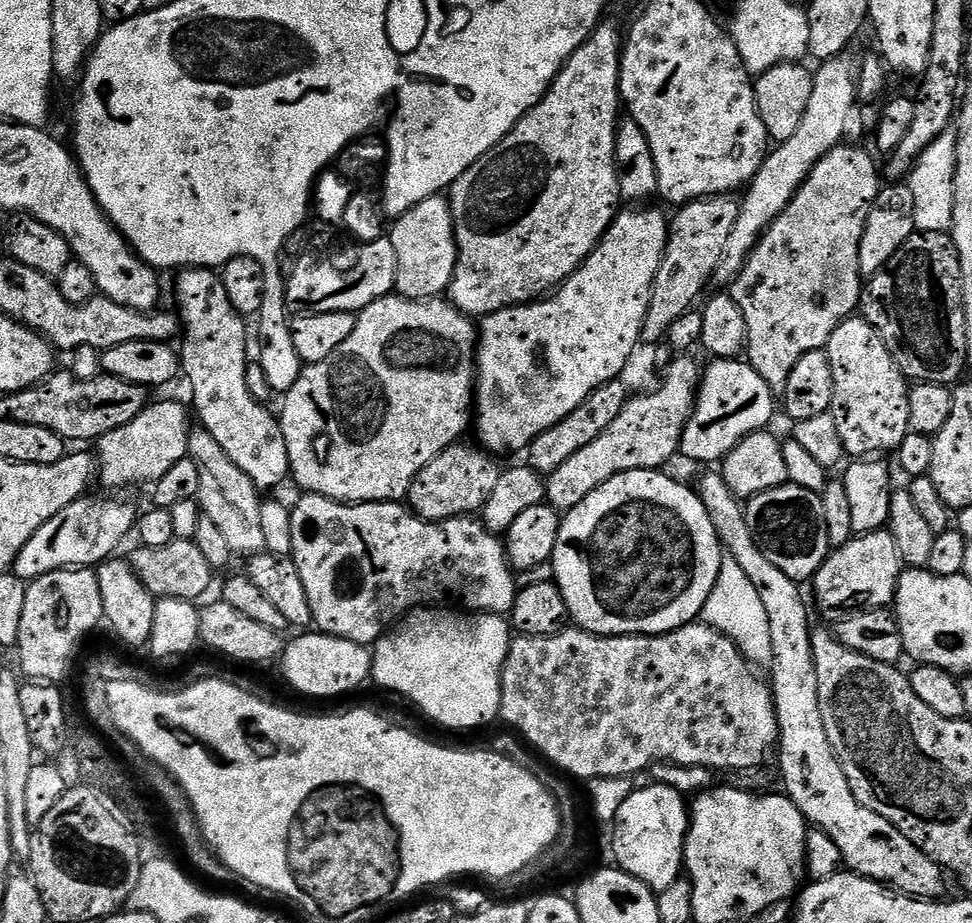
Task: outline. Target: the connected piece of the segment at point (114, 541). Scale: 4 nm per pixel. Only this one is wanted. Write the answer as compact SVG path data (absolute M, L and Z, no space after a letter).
M85 494L46 522L22 546L14 565L14 574L26 582L42 578L63 568L92 568L104 563L124 539L133 535L138 511L128 500L107 500L104 496Z

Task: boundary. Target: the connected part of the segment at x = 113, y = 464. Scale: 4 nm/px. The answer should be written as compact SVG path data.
M176 400L149 403L134 422L110 430L98 441L98 480L108 488L132 488L135 484L148 484L160 480L174 462L188 456L188 436L194 425L188 421L188 412Z

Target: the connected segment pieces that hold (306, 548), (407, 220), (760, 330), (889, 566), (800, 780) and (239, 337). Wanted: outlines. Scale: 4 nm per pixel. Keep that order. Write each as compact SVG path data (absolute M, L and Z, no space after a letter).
M311 494L301 495L301 500L291 505L292 525L294 533L292 560L298 566L298 574L302 574L302 586L306 586L306 598L310 598L313 625L328 636L346 638L355 644L375 645L376 641L389 631L401 618L421 606L444 605L469 614L487 614L507 617L511 613L518 591L517 573L513 572L508 555L504 549L503 539L497 533L485 528L479 519L459 516L456 520L445 520L443 524L432 524L421 516L416 516L411 508L400 502L377 502L375 504L341 504L339 500L331 500L325 496Z
M443 195L431 196L406 214L395 217L390 233L398 254L395 295L405 300L434 300L443 297L452 285L456 269L456 235L451 203Z
M847 146L830 150L830 154L826 154L816 164L814 170L808 176L808 181L796 192L796 197L792 200L790 206L772 223L772 227L761 236L755 251L752 252L747 263L744 264L744 269L740 272L740 277L730 285L730 294L734 298L734 302L738 302L738 306L742 310L742 318L746 318L746 330L748 331L747 363L752 365L755 372L762 374L762 382L766 382L766 386L770 386L772 392L777 394L784 393L786 384L790 382L790 372L798 366L798 360L811 352L827 349L830 334L834 334L834 330L838 330L840 323L843 320L849 319L855 313L852 312L855 308L857 311L861 307L862 277L860 274L860 247L862 246L862 234L866 226L866 218L870 214L870 210L876 205L876 201L880 198L882 187L880 176L882 180L881 169L880 172L876 169L876 164L872 161L870 153L863 152L860 148L847 148Z
M891 531L865 532L835 549L828 561L816 571L816 608L831 622L839 622L846 614L887 609L895 601L902 561L898 542Z
M708 470L700 480L698 491L702 506L706 506L706 514L710 514L710 522L714 522L714 530L718 534L721 545L726 549L727 555L732 556L738 566L746 573L746 578L754 582L754 590L758 590L758 598L762 598L762 606L766 606L766 614L770 618L770 642L772 643L772 658L770 669L770 683L772 686L772 696L776 699L776 716L780 722L780 743L778 745L778 761L780 760L780 772L784 775L784 788L789 800L793 800L798 806L809 825L825 832L834 842L840 851L842 864L849 872L856 872L860 876L865 876L871 880L876 880L879 884L886 884L890 888L895 888L898 892L904 892L908 896L916 896L919 900L938 900L945 895L944 876L945 869L925 854L902 830L898 830L882 814L874 814L862 802L854 798L850 790L850 782L846 782L846 774L830 746L830 738L826 734L826 726L822 720L822 710L820 709L820 683L818 674L814 666L814 654L812 653L812 634L813 625L808 625L808 608L804 605L804 596L800 593L801 585L795 580L786 578L766 554L754 542L754 534L750 534L748 525L748 514L745 505L740 497L726 486L723 475L719 471Z
M185 268L179 273L180 276L176 280L176 304L178 309L178 319L182 325L182 341L184 340L184 348L182 347L182 372L186 377L188 375L188 384L192 387L192 392L196 395L196 412L200 415L203 431L210 433L214 438L214 442L218 442L218 446L222 446L222 450L226 450L226 454L230 454L230 462L234 462L234 466L238 466L238 470L242 470L242 474L246 474L246 478L250 478L254 482L257 490L265 490L264 488L276 488L285 479L290 476L290 458L286 450L286 438L280 429L279 419L275 415L272 416L267 412L265 405L260 403L252 396L247 388L247 368L250 363L248 357L248 328L245 317L234 310L234 306L230 302L230 294L226 292L226 286L221 282L219 275L211 268Z

